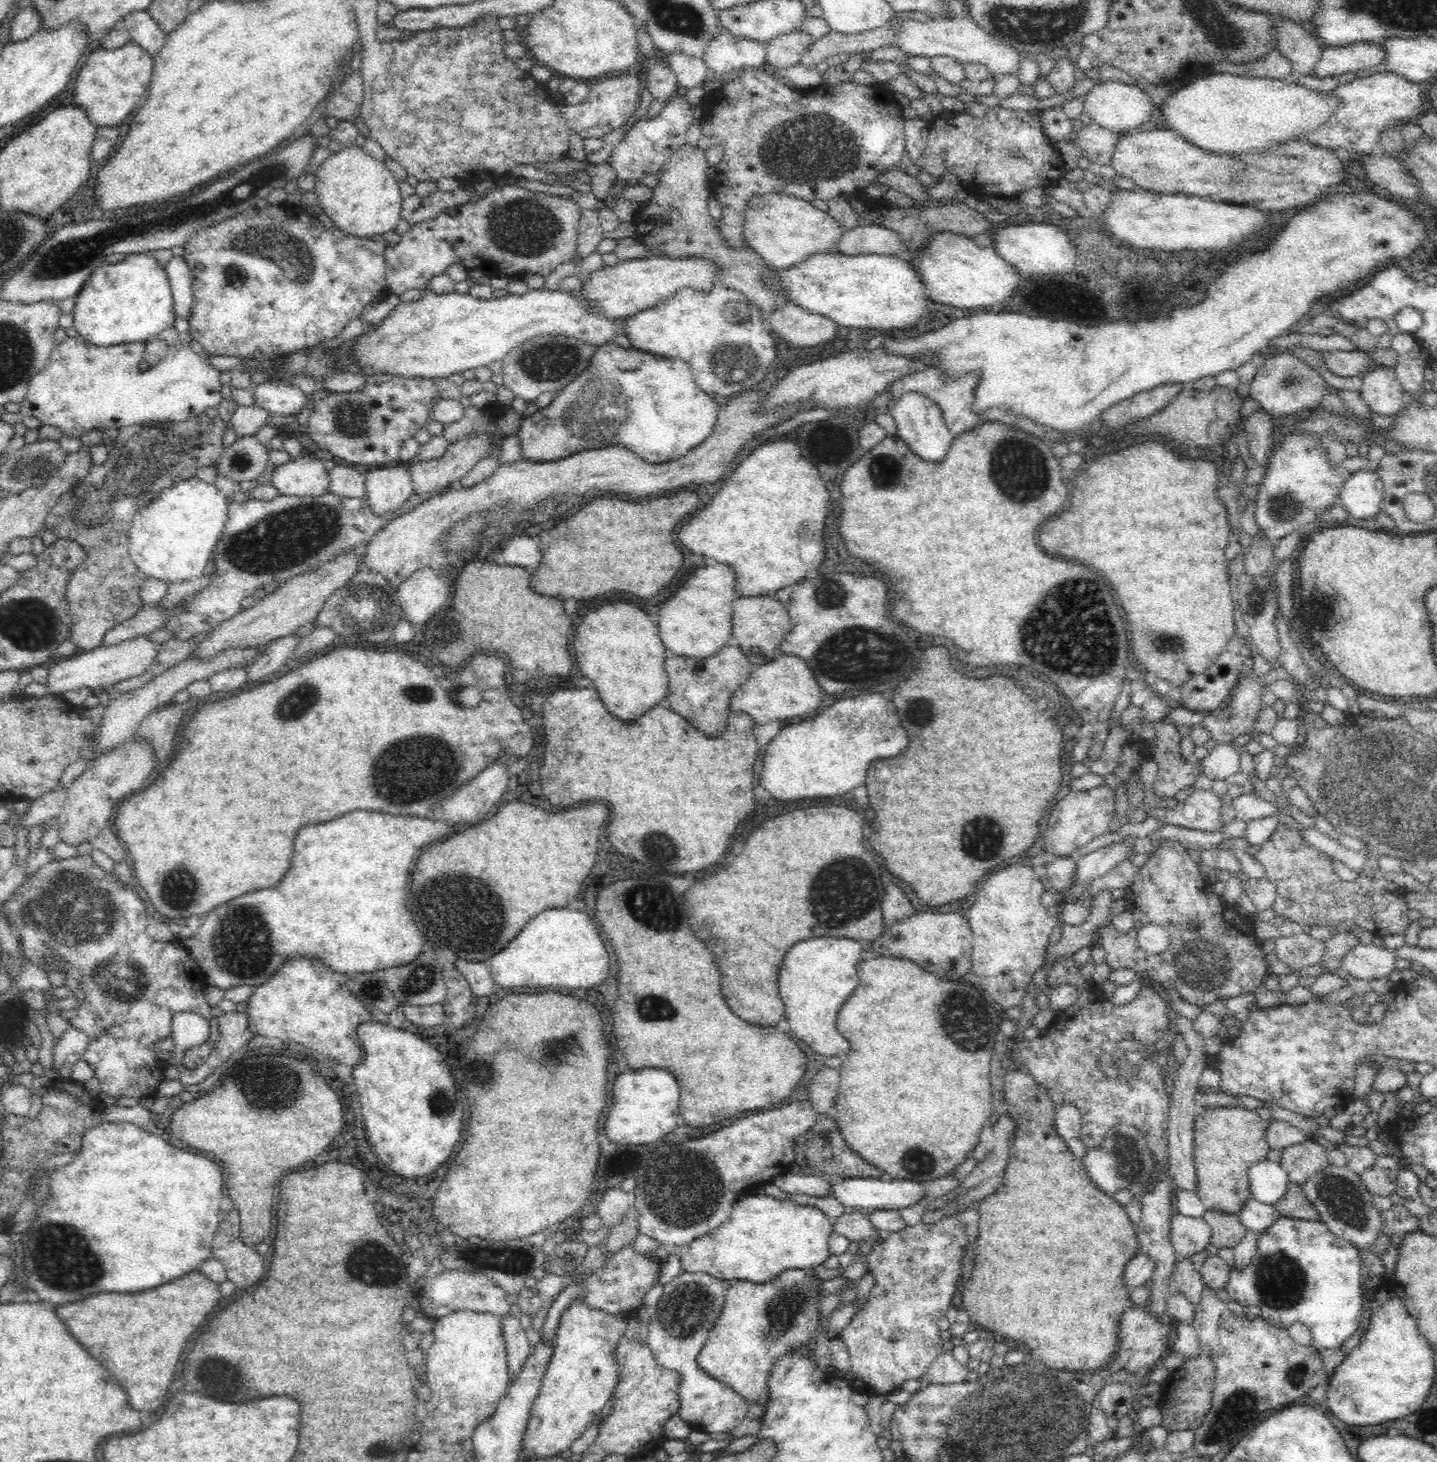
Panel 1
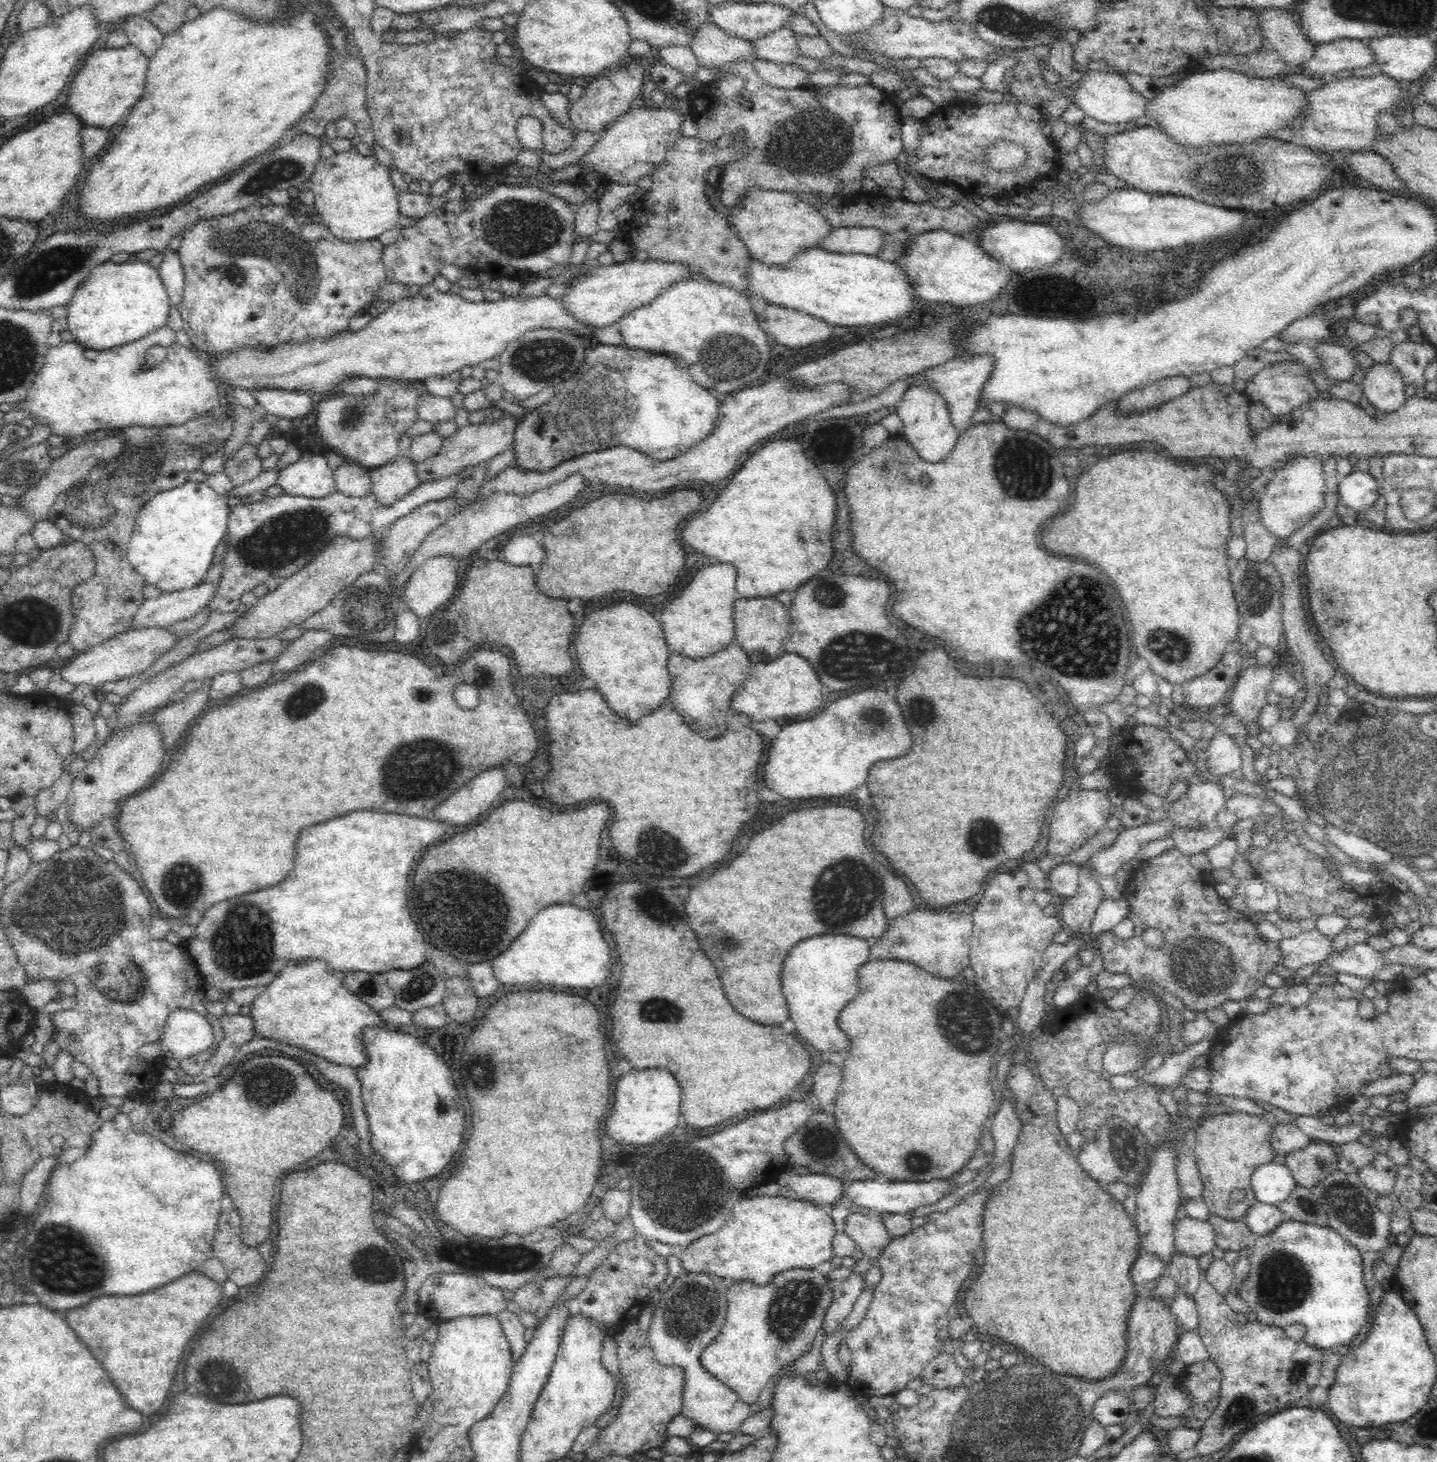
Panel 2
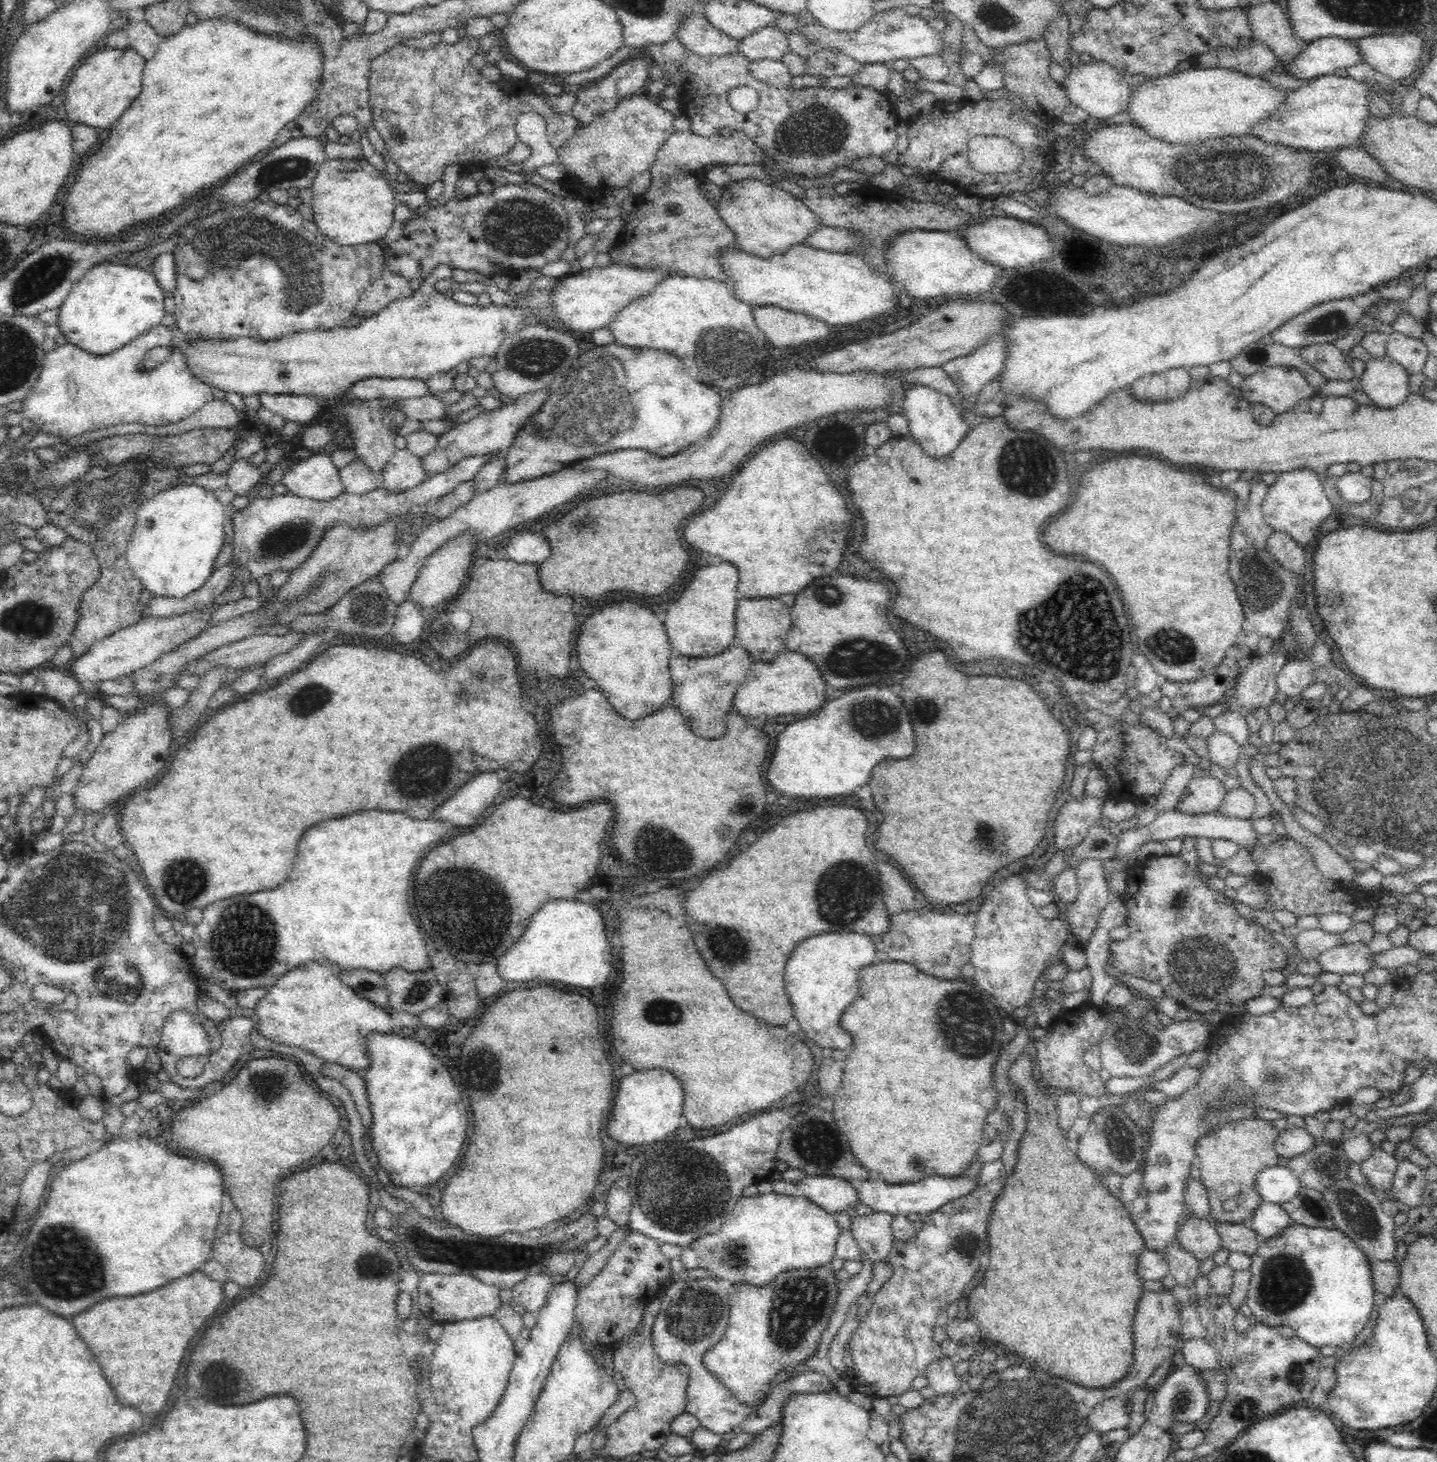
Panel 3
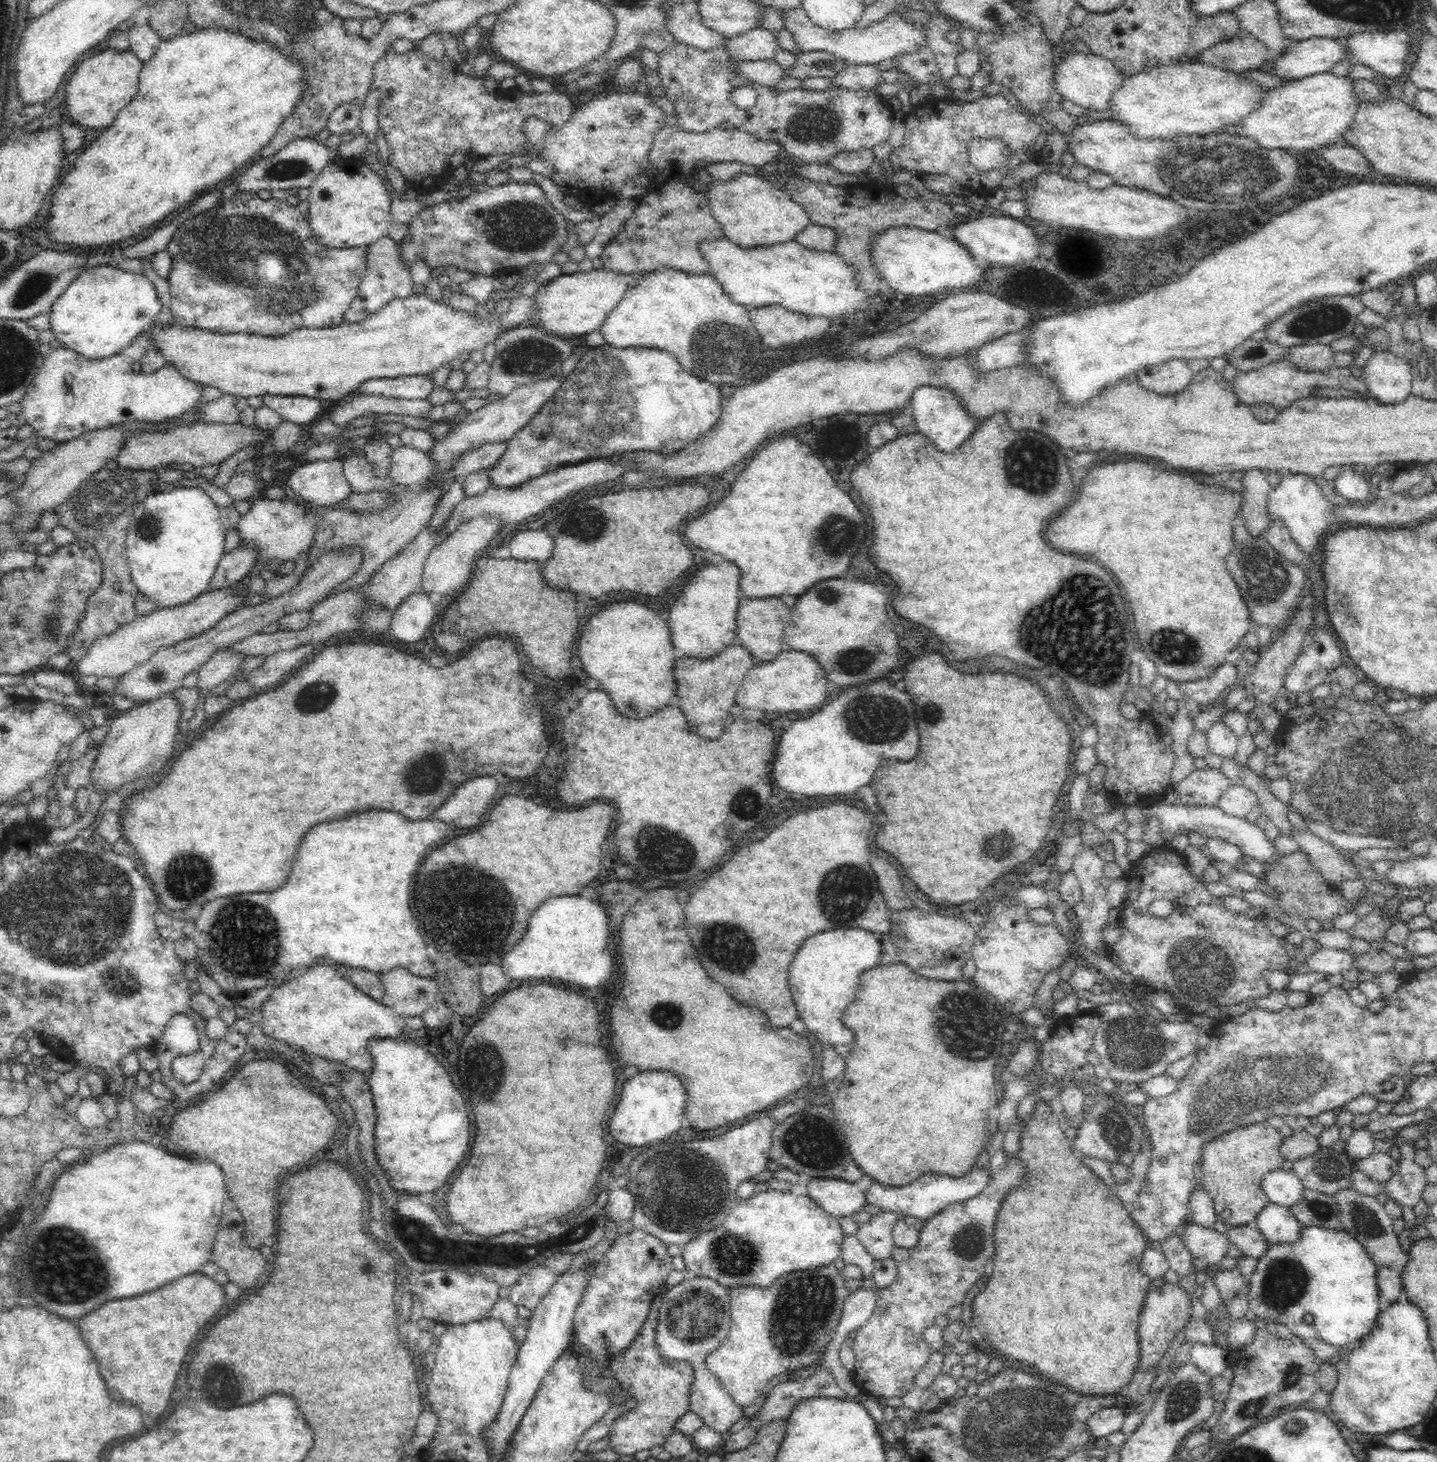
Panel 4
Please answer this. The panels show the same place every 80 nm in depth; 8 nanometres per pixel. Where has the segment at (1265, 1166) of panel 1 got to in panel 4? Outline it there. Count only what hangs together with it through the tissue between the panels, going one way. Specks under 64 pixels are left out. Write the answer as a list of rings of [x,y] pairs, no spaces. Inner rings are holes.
[[[1270,1170],[1262,1176],[1260,1184],[1269,1202],[1287,1208],[1296,1204],[1305,1190],[1292,1170]]]

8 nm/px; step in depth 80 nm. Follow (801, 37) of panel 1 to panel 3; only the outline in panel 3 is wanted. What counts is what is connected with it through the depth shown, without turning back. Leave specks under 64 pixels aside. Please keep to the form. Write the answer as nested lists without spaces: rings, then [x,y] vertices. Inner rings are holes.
[[[777,26],[761,28],[739,41],[739,53],[752,60],[782,60],[789,49],[788,32]]]

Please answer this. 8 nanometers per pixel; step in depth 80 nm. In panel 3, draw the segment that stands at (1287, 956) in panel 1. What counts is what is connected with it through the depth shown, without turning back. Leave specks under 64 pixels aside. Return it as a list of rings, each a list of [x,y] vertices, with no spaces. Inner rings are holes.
[[[1318,928],[1316,930],[1301,930],[1294,940],[1294,948],[1299,955],[1293,955],[1286,949],[1289,958],[1288,967],[1296,968],[1299,964],[1306,962],[1307,959],[1316,959],[1326,950],[1339,945],[1341,945],[1340,935],[1327,934]]]

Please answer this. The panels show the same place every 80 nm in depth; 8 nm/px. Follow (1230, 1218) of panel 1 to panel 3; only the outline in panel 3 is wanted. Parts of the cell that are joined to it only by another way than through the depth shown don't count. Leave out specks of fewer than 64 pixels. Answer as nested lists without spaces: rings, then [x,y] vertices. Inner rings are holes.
[[[1216,1220],[1214,1228],[1220,1235],[1221,1248],[1250,1255],[1258,1248],[1260,1237],[1248,1222],[1232,1223]]]

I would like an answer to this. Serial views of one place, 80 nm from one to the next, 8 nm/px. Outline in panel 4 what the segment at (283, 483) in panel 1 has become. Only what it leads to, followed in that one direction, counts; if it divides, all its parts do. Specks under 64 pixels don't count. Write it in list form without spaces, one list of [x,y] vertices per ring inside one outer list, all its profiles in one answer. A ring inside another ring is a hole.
[[[316,459],[292,467],[287,484],[297,496],[313,506],[332,506],[352,493],[342,470],[343,462],[336,459]]]

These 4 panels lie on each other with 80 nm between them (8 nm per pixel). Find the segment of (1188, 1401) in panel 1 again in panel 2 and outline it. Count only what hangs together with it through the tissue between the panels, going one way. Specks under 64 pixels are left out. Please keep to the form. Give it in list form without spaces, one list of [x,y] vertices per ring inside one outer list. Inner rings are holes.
[[[1209,1359],[1186,1364],[1177,1376],[1177,1382],[1185,1396],[1191,1400],[1188,1413],[1180,1415],[1184,1419],[1179,1426],[1200,1430],[1218,1405],[1222,1374],[1216,1363]]]

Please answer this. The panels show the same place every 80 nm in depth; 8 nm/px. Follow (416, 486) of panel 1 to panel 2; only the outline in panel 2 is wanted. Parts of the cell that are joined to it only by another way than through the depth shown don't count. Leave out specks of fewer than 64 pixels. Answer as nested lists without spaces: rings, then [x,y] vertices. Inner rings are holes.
[[[504,416],[496,424],[472,424],[472,426],[460,428],[454,436],[444,439],[442,450],[436,456],[414,463],[419,484],[440,482],[440,480],[452,478],[452,476],[462,472],[465,468],[472,468],[478,464],[485,463],[507,450],[510,446],[513,446],[517,422],[517,419]]]

